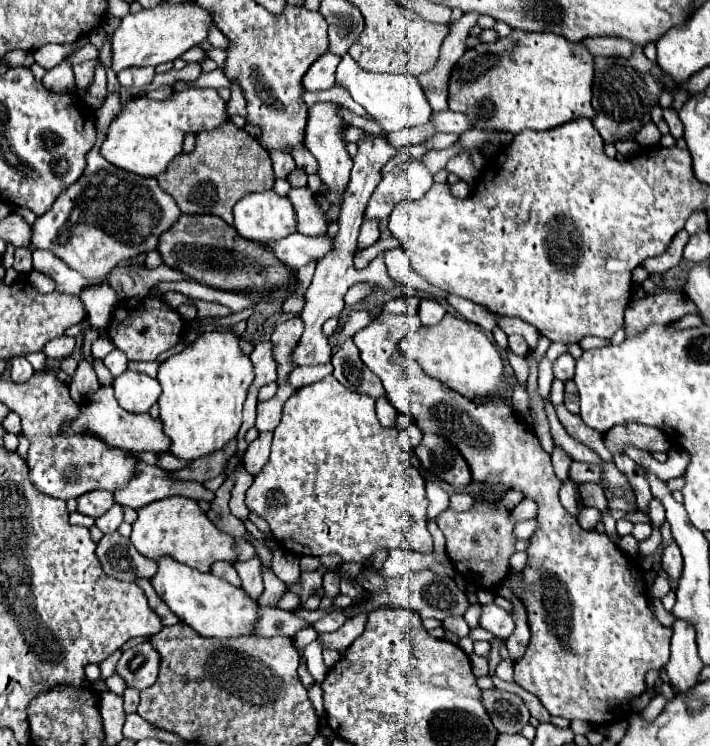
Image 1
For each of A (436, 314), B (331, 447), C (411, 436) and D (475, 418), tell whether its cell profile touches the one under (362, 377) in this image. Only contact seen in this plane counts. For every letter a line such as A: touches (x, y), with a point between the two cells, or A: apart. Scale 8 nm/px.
A: apart
B: touches (351, 390)
C: apart
D: touches (367, 367)

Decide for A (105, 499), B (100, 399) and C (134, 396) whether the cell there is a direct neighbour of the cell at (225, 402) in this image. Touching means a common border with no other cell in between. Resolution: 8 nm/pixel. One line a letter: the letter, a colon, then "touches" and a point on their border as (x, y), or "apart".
A: apart
B: touches (165, 433)
C: touches (161, 389)

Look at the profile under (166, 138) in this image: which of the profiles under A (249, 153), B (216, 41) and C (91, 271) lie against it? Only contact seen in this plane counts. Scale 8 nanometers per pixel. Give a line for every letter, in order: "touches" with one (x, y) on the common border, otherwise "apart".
A: touches (214, 128)
B: apart
C: touches (114, 164)

